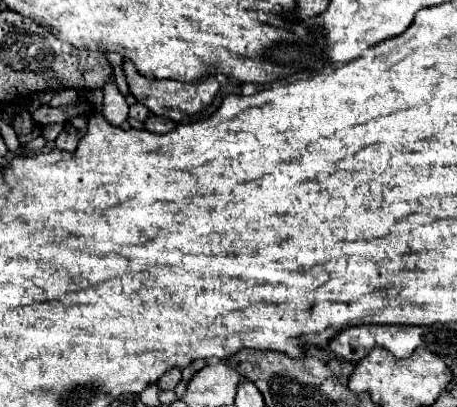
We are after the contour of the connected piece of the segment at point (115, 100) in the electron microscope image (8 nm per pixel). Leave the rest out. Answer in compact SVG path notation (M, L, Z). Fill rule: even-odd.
M111 75L111 79L107 79L107 87L103 87L103 111L101 113L111 125L121 127L121 123L127 121L127 111L129 111L129 105L125 97L119 93L115 79Z

